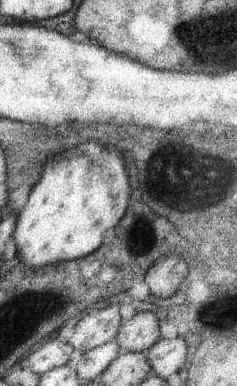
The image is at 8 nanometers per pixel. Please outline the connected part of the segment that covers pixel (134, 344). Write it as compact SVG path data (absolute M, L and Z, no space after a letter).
M149 311L135 313L121 322L114 339L123 353L148 350L159 339L159 318Z

